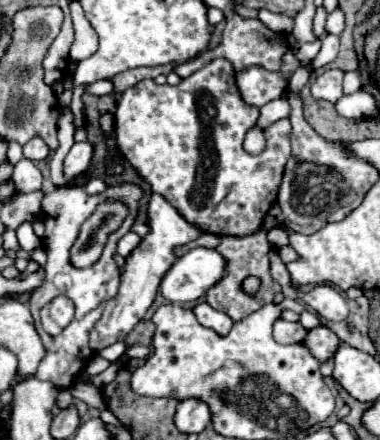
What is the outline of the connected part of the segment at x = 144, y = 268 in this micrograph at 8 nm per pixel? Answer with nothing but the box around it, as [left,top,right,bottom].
[90,194,200,352]

